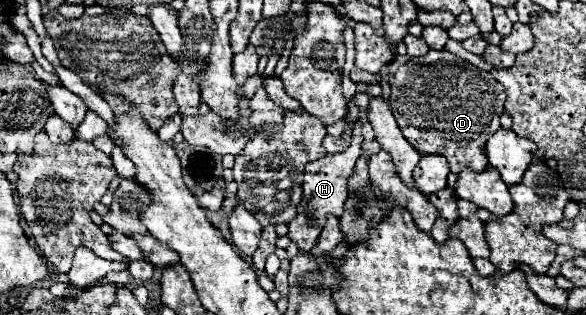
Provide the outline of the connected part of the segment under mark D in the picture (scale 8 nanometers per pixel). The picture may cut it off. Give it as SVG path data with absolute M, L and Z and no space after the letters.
M446 49L410 59L396 71L390 91L390 109L404 139L422 155L446 157L452 173L460 173L466 167L474 171L488 167L484 143L488 135L500 129L504 101L504 87L488 71L470 65Z

